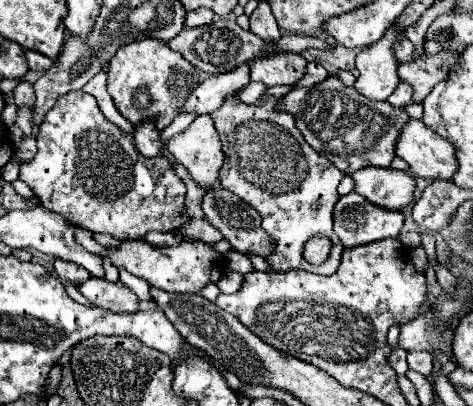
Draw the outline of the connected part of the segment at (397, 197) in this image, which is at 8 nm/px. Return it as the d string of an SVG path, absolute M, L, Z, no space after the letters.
M366 166L356 170L350 178L354 180L354 192L376 206L388 210L404 210L404 206L414 200L412 192L416 182L408 172Z

